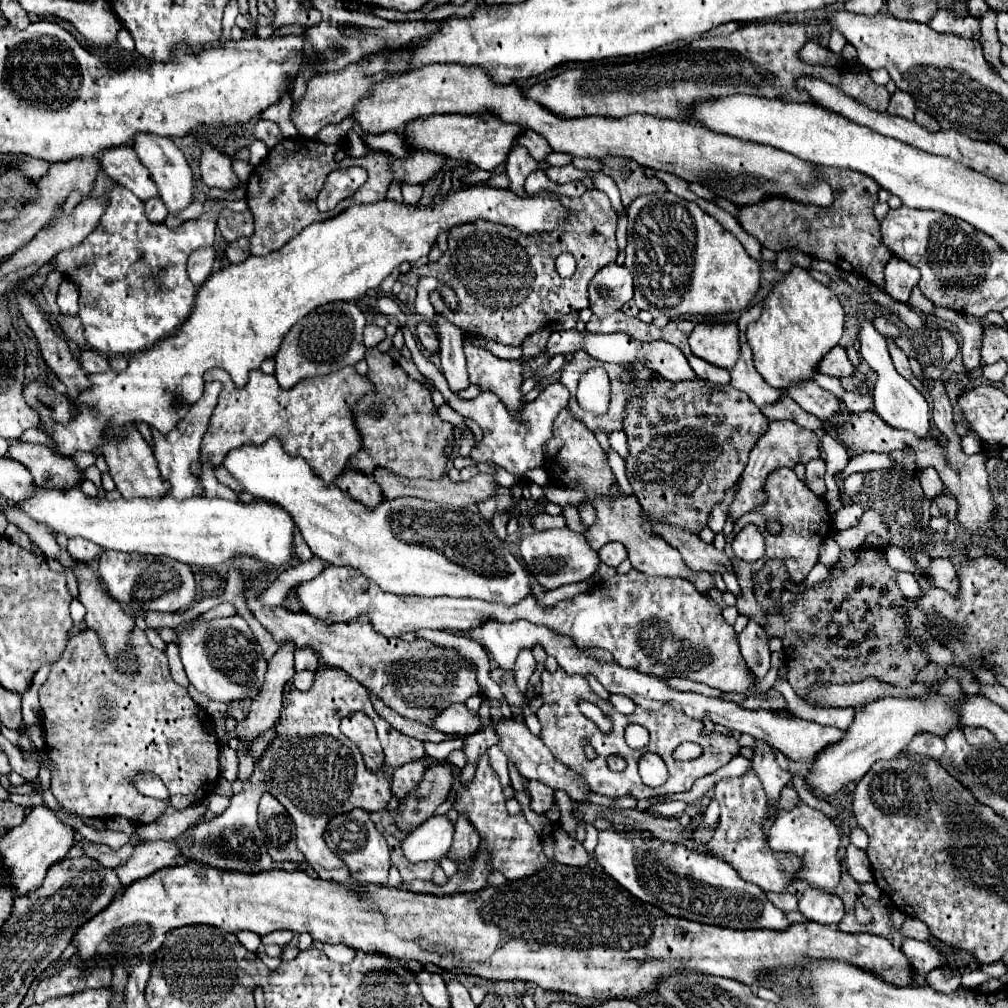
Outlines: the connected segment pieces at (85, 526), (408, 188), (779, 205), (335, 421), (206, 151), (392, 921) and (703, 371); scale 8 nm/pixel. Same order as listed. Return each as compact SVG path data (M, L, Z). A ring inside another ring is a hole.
M39 487L35 497L19 505L35 521L65 533L67 537L85 537L103 549L125 553L141 553L153 557L171 557L187 565L217 567L237 555L251 555L275 567L285 565L293 557L293 519L281 507L265 501L241 503L209 497L191 499L133 499L117 501L87 497L81 489L57 491Z
M403 185L403 201L409 205L417 205L423 197L423 187L421 185Z
M815 167L815 169L817 169L815 175L825 179L833 189L835 201L831 207L813 207L813 205L807 207L799 201L773 195L765 197L755 205L739 207L737 215L739 225L771 251L783 251L795 247L815 259L833 263L837 269L861 275L881 287L883 269L887 261L893 257L893 253L885 249L885 245L881 243L879 221L873 215L873 205L877 203L877 193L881 187L877 185L877 181L873 181L873 177L857 173L853 169L833 169L833 167ZM807 209L829 215L809 215Z
M345 367L341 373L325 377L305 379L289 391L283 391L273 375L265 375L259 369L249 373L249 383L237 389L231 377L221 369L205 373L205 381L219 381L223 385L217 407L213 411L209 429L201 441L201 457L193 465L193 475L201 475L201 467L211 463L221 467L225 455L243 445L263 445L267 439L277 437L291 457L303 457L313 473L329 487L345 471L345 465L353 453L361 449L361 439L353 425L349 407L361 399L361 395L373 391L373 385L355 373L355 367Z
M205 143L203 147L203 155L201 155L201 177L203 183L207 187L217 187L223 191L235 191L241 187L241 181L237 179L233 167L231 167L231 159L223 153L219 153L215 147L211 147L209 143Z
M187 863L181 867L161 869L151 877L129 885L123 895L111 901L109 909L87 921L77 931L73 943L77 943L79 955L85 961L97 953L111 953L117 957L151 955L163 945L165 935L171 929L183 925L213 925L227 933L247 929L259 935L289 929L293 933L309 933L321 943L343 943L363 953L381 953L385 957L433 963L443 971L479 975L491 981L531 981L543 991L561 991L583 999L635 999L653 993L663 975L683 971L719 975L741 981L743 985L759 985L765 975L777 969L807 967L809 959L845 961L863 971L875 973L895 987L907 985L913 979L913 971L903 951L893 947L889 939L877 935L849 935L837 931L835 927L817 925L811 921L795 923L785 931L733 931L725 927L703 925L671 917L665 911L643 903L641 899L627 893L603 869L569 867L561 863L553 863L525 881L505 883L499 889L485 887L477 893L455 893L443 897L379 885L337 885L333 881L311 879L305 871L299 869L291 873L273 869L269 873L255 875L221 873L219 869L209 869L207 877L199 879L197 865Z
M689 355L689 365L695 369L697 377L705 379L705 381L713 381L713 383L729 383L729 371L727 369L721 369L721 367L715 367L695 355Z

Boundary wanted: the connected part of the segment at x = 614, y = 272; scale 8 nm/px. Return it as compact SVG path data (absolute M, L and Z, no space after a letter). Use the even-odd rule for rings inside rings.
M609 263L589 281L589 309L595 315L619 311L633 297L633 277L625 265Z

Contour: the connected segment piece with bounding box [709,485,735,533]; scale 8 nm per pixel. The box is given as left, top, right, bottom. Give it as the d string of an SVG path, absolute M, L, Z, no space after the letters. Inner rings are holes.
M735 485L725 493L725 496L721 503L717 507L713 507L711 511L711 517L709 517L709 527L715 531L715 533L721 533L725 525L725 511L729 503L733 500L735 495Z

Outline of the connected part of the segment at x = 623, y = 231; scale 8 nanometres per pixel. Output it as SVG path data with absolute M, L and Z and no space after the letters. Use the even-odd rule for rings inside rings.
M627 213L619 215L619 221L617 221L617 245L619 245L619 249L625 249L625 243L627 243Z

